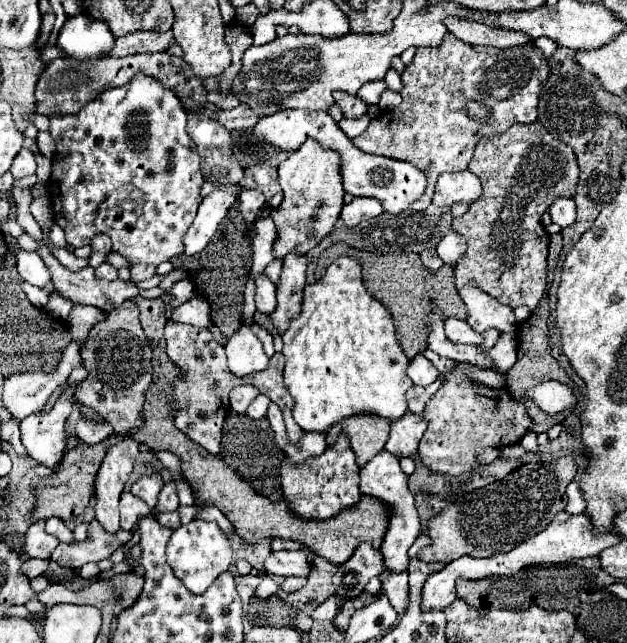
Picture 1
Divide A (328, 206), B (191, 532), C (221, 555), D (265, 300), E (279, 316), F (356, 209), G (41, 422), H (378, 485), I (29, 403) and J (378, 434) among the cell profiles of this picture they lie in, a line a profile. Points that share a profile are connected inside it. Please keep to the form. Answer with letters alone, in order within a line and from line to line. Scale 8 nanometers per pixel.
A
B C
D
E
F
G
H
I
J

